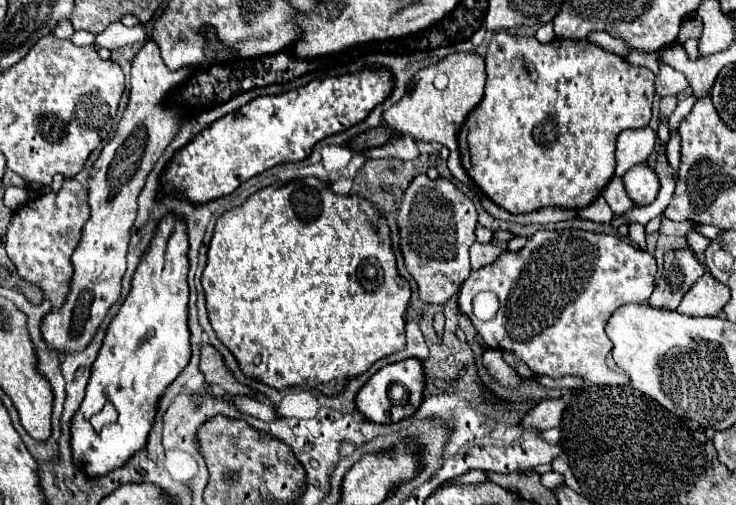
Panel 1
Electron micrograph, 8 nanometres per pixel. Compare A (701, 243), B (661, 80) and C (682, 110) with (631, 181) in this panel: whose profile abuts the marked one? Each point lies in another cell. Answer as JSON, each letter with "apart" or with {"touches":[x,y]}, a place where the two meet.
{"A":"apart","B":"apart","C":"apart"}

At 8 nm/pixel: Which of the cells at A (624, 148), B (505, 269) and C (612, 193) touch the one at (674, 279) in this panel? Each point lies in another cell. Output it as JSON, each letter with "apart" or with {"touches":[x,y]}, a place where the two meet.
{"A":"apart","B":{"touches":[652,292]},"C":"apart"}

